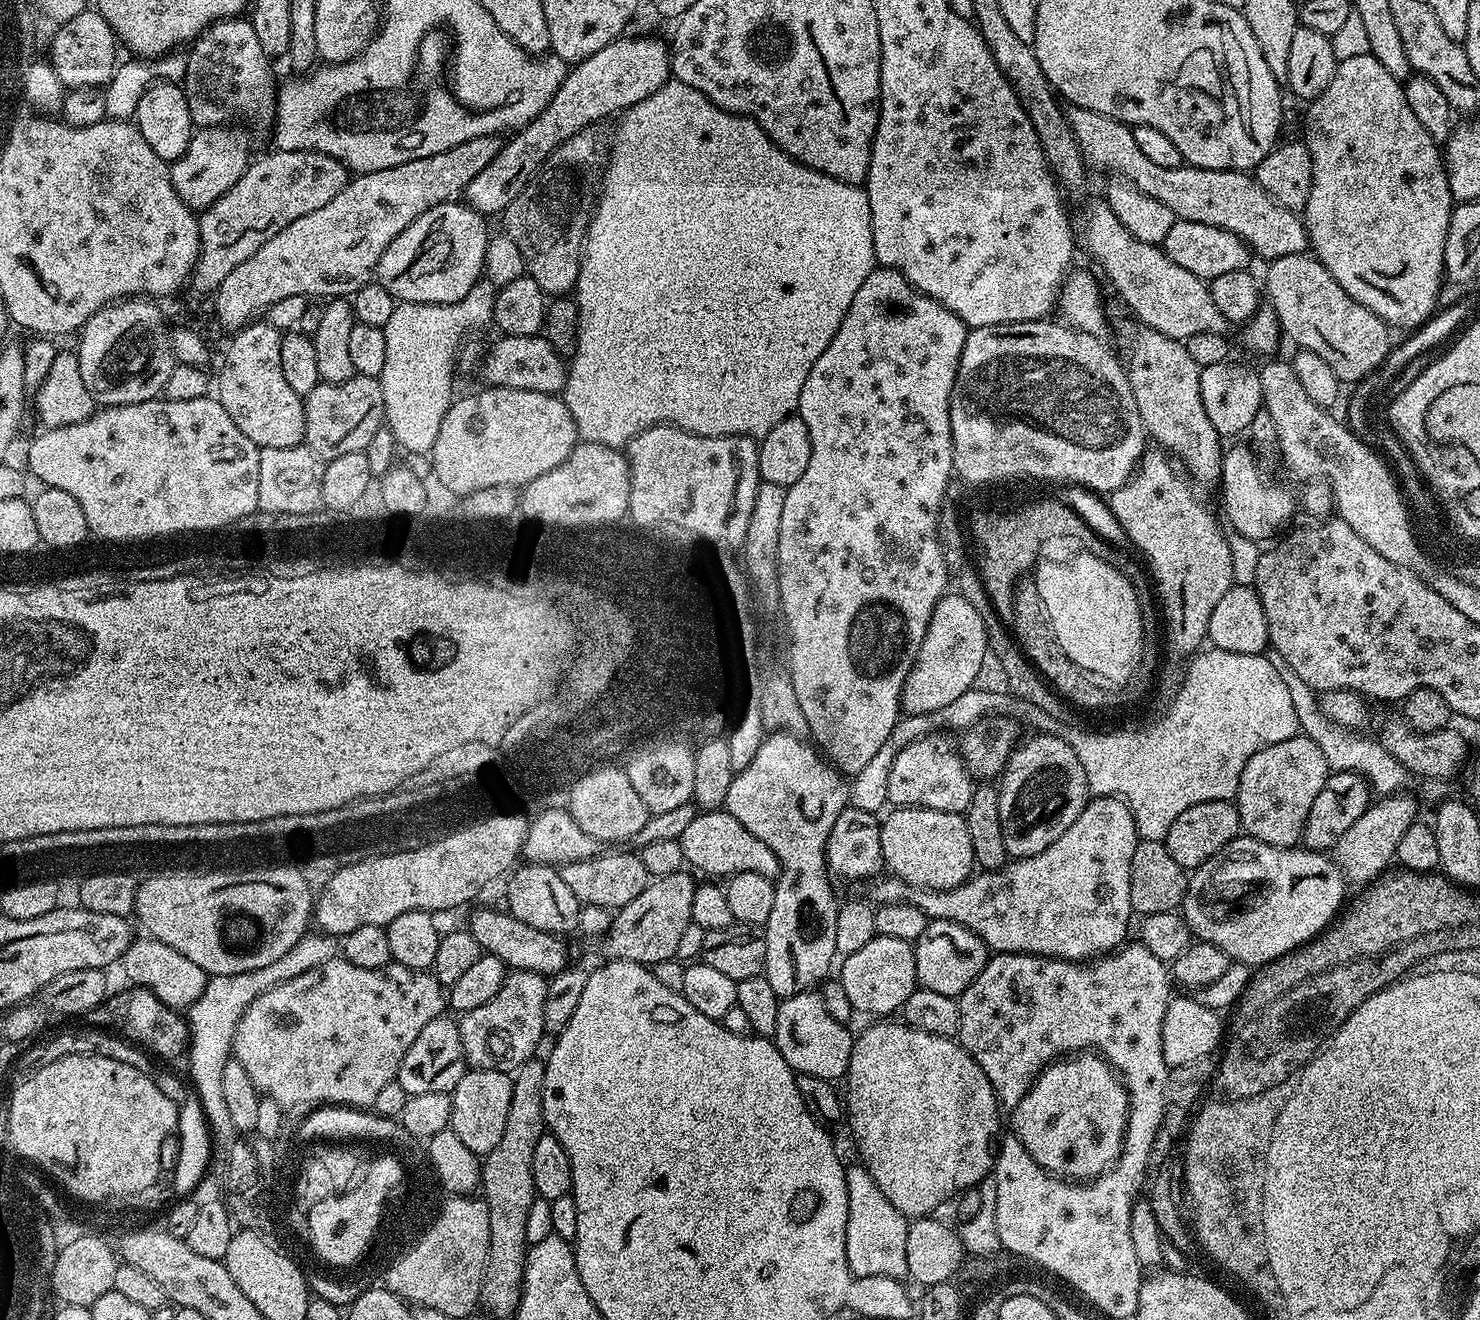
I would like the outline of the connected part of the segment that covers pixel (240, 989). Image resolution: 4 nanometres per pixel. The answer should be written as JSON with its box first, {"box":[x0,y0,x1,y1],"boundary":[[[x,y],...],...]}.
{"box":[186,930,337,1149],"boundary":[[[320,930],[316,931],[309,931],[293,948],[286,950],[282,958],[270,962],[270,966],[258,966],[258,970],[246,970],[246,974],[209,976],[200,997],[186,1010],[190,1037],[186,1061],[188,1060],[188,1068],[192,1071],[190,1084],[201,1102],[211,1139],[217,1149],[227,1149],[238,1136],[234,1122],[230,1122],[230,1113],[222,1091],[222,1070],[226,1070],[226,1062],[233,1055],[232,1039],[238,1022],[244,1011],[263,992],[290,978],[298,978],[298,974],[314,966],[322,966],[322,962],[331,960],[337,955],[337,937],[327,935]]]}

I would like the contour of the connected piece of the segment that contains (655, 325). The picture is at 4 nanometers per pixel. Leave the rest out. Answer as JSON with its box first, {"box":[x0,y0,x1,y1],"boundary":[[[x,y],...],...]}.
{"box":[562,78,877,449],"boundary":[[[672,78],[668,83],[663,84],[650,98],[638,102],[634,107],[619,117],[620,125],[614,132],[614,143],[610,148],[610,159],[606,165],[606,171],[602,176],[602,187],[598,192],[598,199],[594,204],[594,215],[592,223],[588,225],[584,234],[584,247],[580,253],[580,269],[578,270],[578,282],[574,289],[574,299],[580,311],[580,321],[578,322],[578,342],[576,350],[570,357],[567,365],[568,377],[564,383],[562,399],[570,410],[572,417],[576,419],[576,431],[587,443],[605,444],[607,448],[623,449],[628,441],[632,440],[642,430],[652,428],[656,424],[674,424],[678,428],[685,428],[688,432],[693,432],[699,436],[750,436],[762,438],[778,422],[782,422],[790,415],[793,415],[800,407],[800,395],[802,386],[806,386],[806,374],[818,362],[818,357],[826,346],[838,334],[842,326],[842,318],[850,310],[850,302],[854,302],[854,294],[866,282],[868,275],[873,268],[877,267],[876,251],[874,250],[874,230],[872,229],[872,215],[870,214],[870,198],[867,191],[859,184],[847,184],[838,178],[830,178],[824,172],[814,170],[810,166],[794,159],[790,154],[786,154],[777,144],[758,126],[758,122],[750,116],[741,116],[739,112],[727,112],[726,110],[712,104],[694,86],[686,86],[686,82]]]}

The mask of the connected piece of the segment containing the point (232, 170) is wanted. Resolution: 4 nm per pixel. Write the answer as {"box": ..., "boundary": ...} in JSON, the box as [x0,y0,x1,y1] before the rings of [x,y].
{"box":[171,127,248,210],"boundary":[[[232,127],[200,128],[193,131],[186,154],[171,161],[172,185],[189,209],[203,210],[218,202],[218,198],[222,198],[248,168],[248,136],[242,129]]]}

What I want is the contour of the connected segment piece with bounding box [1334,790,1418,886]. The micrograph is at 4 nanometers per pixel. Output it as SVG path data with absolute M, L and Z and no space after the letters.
M1401 790L1392 795L1381 795L1376 800L1377 804L1376 801L1369 803L1365 812L1354 822L1354 826L1350 826L1350 830L1346 830L1342 838L1338 838L1334 849L1334 863L1349 885L1367 886L1387 869L1384 867L1388 863L1393 863L1402 834L1406 834L1408 827L1418 820L1416 800L1406 793L1407 791Z

